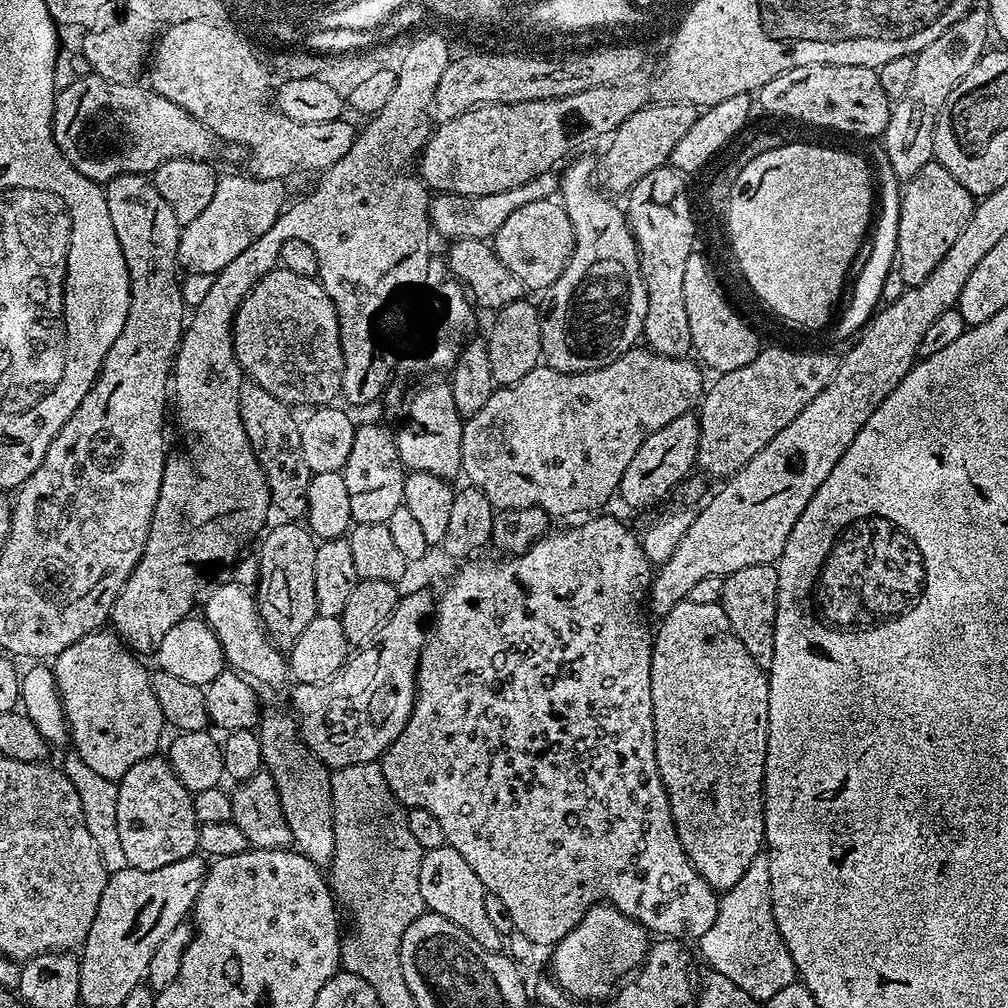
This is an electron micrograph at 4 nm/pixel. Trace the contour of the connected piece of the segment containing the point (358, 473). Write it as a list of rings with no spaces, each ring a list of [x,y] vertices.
[[[361,423],[354,434],[354,447],[350,449],[350,458],[346,458],[343,474],[356,524],[387,524],[390,514],[404,503],[406,469],[400,460],[393,429]]]

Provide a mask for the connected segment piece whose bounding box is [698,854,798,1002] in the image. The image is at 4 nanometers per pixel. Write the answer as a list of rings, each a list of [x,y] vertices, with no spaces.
[[[767,855],[756,856],[746,874],[742,874],[732,889],[720,896],[718,918],[714,918],[714,926],[710,926],[706,934],[698,937],[698,944],[711,971],[730,978],[734,986],[746,990],[746,994],[755,1000],[763,1002],[774,998],[778,990],[797,983],[794,958],[790,958],[790,950],[774,922]]]

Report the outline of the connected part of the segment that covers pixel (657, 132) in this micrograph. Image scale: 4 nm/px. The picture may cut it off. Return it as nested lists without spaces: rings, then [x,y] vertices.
[[[649,102],[634,114],[630,114],[630,118],[626,118],[626,122],[622,122],[622,126],[618,126],[611,133],[607,141],[608,149],[605,150],[604,157],[598,160],[599,183],[612,194],[631,192],[639,180],[650,174],[650,170],[658,170],[671,161],[674,146],[678,146],[678,142],[685,137],[686,130],[694,126],[697,115],[695,104],[659,102]]]

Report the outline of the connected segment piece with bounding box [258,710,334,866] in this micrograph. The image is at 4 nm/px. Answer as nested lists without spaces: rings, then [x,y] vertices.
[[[265,711],[260,717],[258,735],[262,742],[264,768],[278,786],[282,814],[286,814],[286,826],[290,826],[295,851],[310,858],[310,862],[329,865],[334,848],[334,802],[328,765],[310,754],[304,737],[300,735],[300,725],[291,711]]]

